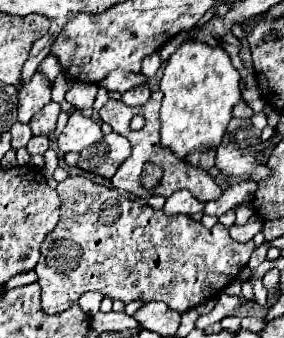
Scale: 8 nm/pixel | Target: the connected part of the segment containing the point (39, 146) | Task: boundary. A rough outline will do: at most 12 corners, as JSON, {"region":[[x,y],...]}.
{"region":[[34,136],[28,142],[28,154],[44,154],[48,150],[46,136]]}

